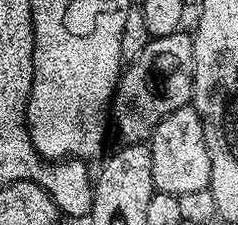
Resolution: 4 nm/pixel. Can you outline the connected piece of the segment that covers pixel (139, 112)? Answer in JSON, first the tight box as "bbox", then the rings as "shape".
{"bbox":[109,32,194,143],"shape":[[[186,32],[152,38],[149,44],[145,44],[141,56],[130,59],[128,66],[131,67],[120,73],[115,93],[109,102],[120,143],[146,143],[154,135],[157,124],[161,124],[169,112],[177,112],[177,108],[190,103],[194,63],[193,37]]]}

